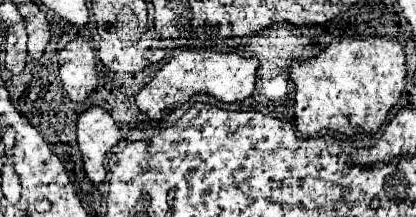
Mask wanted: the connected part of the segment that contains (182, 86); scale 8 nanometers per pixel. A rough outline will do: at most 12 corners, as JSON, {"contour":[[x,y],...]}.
{"contour":[[181,49],[137,95],[153,121],[253,95],[257,58]]}

